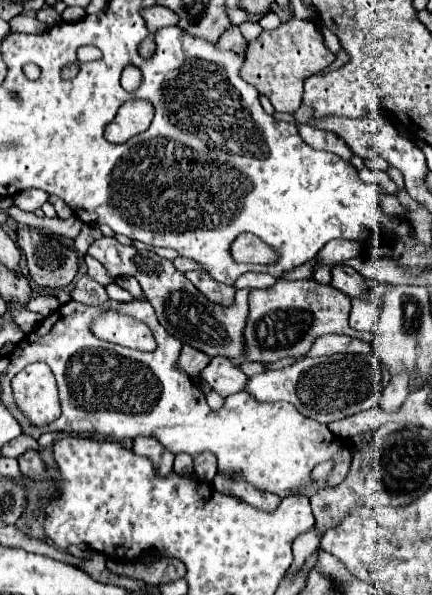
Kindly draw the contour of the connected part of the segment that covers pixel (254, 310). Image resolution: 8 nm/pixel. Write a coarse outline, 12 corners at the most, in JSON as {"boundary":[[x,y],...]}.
{"boundary":[[314,279],[250,291],[242,361],[304,357],[348,325],[350,299]]}

